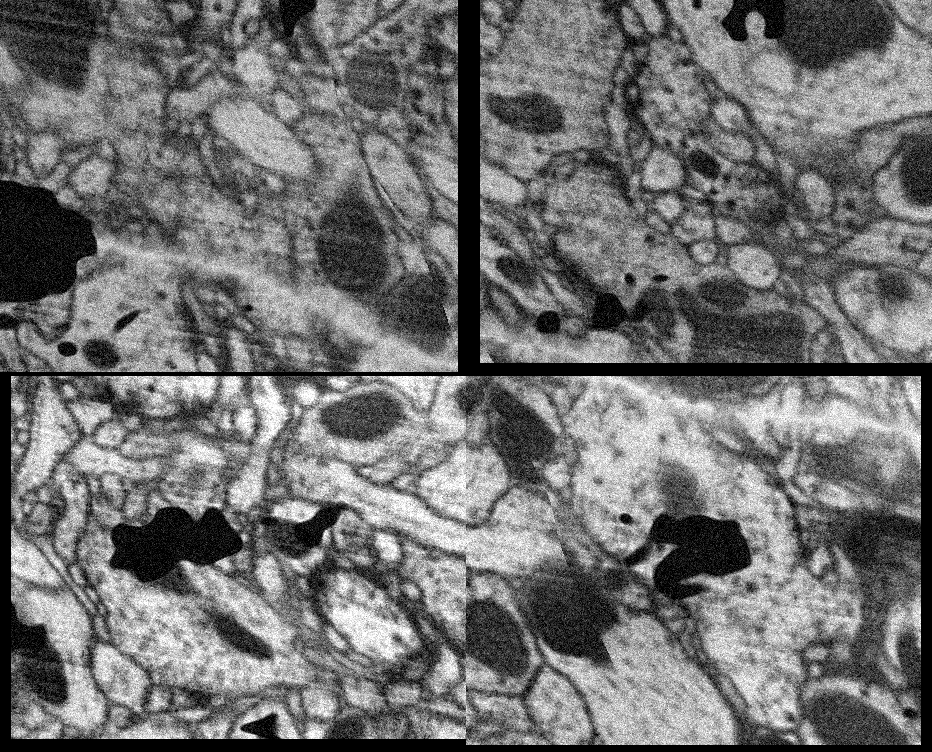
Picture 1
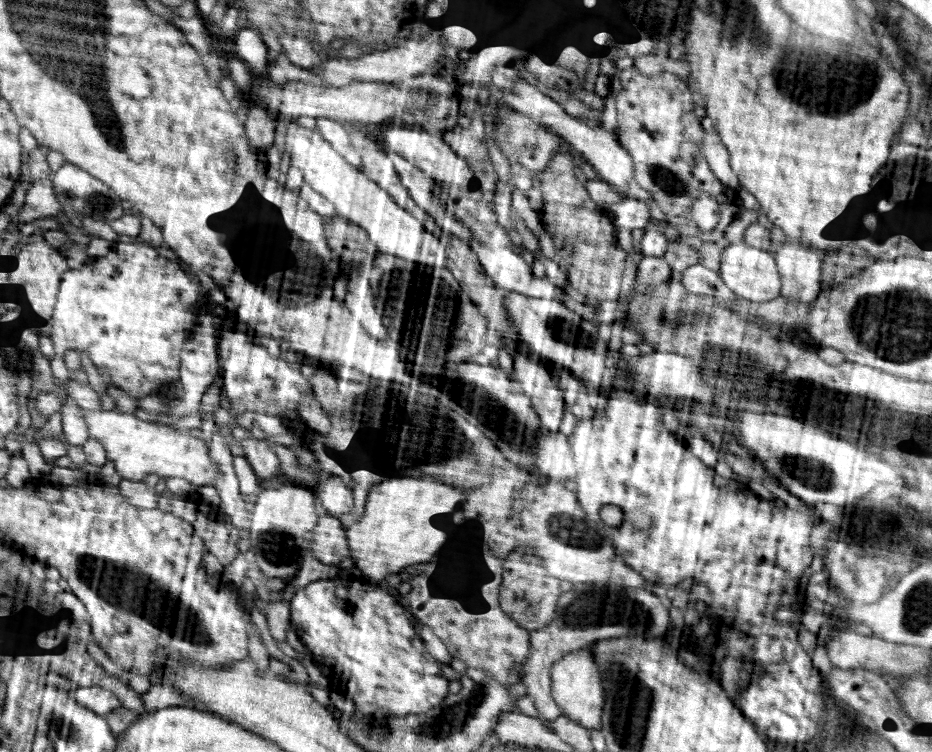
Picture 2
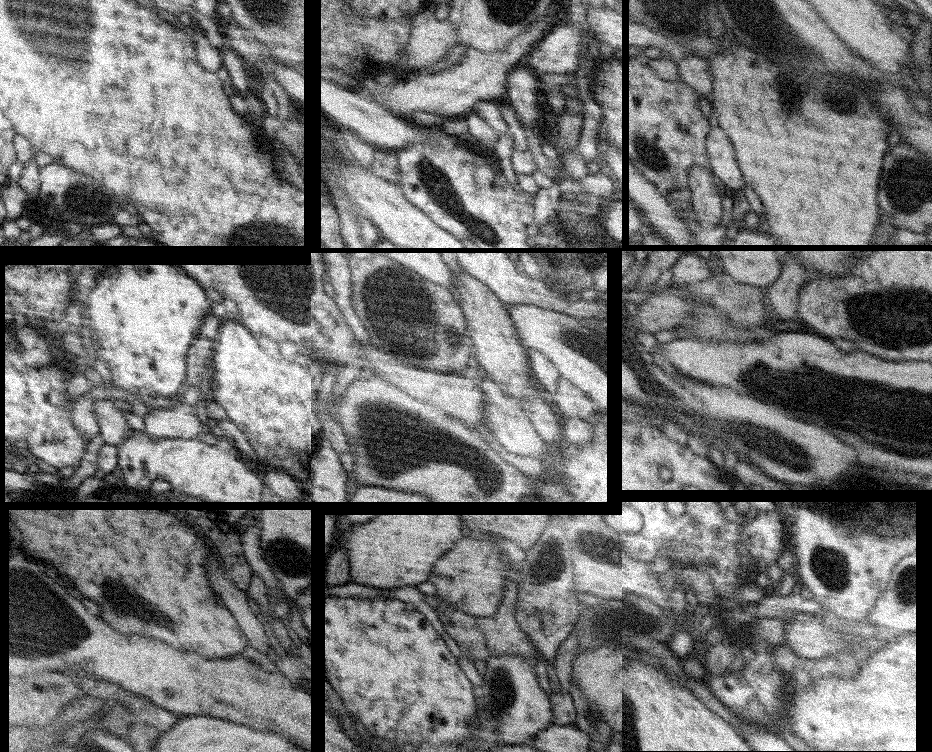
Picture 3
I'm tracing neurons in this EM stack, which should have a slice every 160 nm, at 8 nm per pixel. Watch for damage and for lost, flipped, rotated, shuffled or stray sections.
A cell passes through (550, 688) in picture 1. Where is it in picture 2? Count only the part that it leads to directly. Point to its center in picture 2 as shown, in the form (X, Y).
(578, 689)

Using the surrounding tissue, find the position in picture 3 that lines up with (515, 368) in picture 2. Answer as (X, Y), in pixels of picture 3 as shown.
(500, 370)

